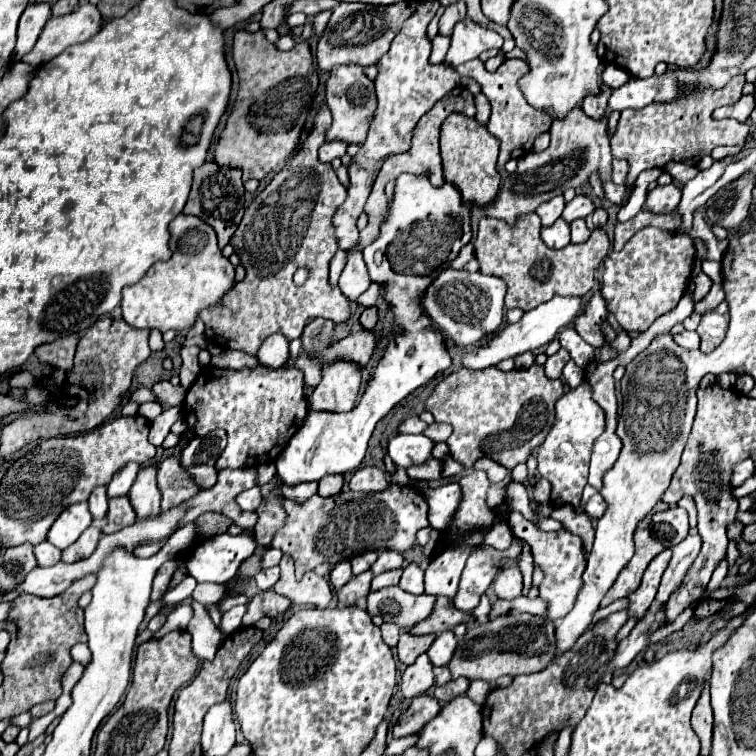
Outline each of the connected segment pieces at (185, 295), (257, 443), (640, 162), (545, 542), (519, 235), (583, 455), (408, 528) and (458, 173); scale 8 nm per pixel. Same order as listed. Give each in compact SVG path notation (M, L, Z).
M180 214L172 220L170 232L172 258L156 262L138 284L128 286L122 292L122 316L134 328L158 328L160 332L188 330L202 310L218 306L222 296L236 284L234 266L222 256L212 226L196 216Z
M202 368L184 398L184 406L188 406L184 408L184 420L196 436L206 436L206 430L216 428L224 428L228 432L228 448L220 454L216 470L254 468L258 462L272 462L280 456L308 414L302 378L302 372L296 368Z
M740 74L732 78L722 90L708 90L700 98L678 100L674 104L650 104L640 110L624 110L616 132L612 134L612 156L626 158L630 162L628 186L634 186L636 176L648 168L664 168L670 162L698 164L698 160L710 154L716 146L738 146L744 144L750 128L736 120L712 120L712 112L718 106L736 104L742 96L746 78Z
M510 512L508 514L508 524L514 532L514 536L524 538L530 546L532 546L532 554L534 554L534 562L536 566L542 568L544 572L544 580L538 586L540 590L540 598L548 604L546 610L546 620L554 622L564 618L570 610L572 604L576 600L576 594L580 590L582 584L582 574L586 568L586 552L584 552L584 542L580 536L572 536L566 530L558 530L558 532L542 532L538 530L530 520L526 520L522 514L518 512Z
M536 214L520 216L518 224L512 228L502 220L484 216L480 220L480 230L474 242L476 260L482 274L502 278L508 286L506 308L532 310L552 296L574 296L586 294L594 288L596 268L604 262L610 250L610 238L604 228L592 230L592 236L584 244L568 244L562 250L548 248L540 238L540 218Z
M584 380L578 388L566 392L556 402L556 422L546 436L544 444L538 448L538 474L552 482L552 502L554 506L572 504L578 506L582 490L588 482L588 464L592 454L592 444L606 430L606 414L592 398L592 386Z
M390 484L388 490L376 494L344 490L334 498L316 494L304 502L284 500L284 508L288 520L276 532L272 546L294 560L298 580L318 564L338 564L368 550L406 552L416 546L416 532L428 526L428 502L414 486Z
M452 114L442 124L440 150L442 150L444 180L454 184L460 190L464 202L470 202L474 206L488 206L496 200L498 190L500 190L500 174L496 170L496 160L498 160L498 150L500 150L498 138L494 138L474 118Z

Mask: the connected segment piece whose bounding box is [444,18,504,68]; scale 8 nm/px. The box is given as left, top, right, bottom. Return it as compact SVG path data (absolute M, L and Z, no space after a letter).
M470 18L460 20L452 32L452 44L450 50L444 58L444 66L448 68L458 68L460 64L478 58L484 50L491 48L501 49L504 44L502 36L496 34L494 30L488 30Z

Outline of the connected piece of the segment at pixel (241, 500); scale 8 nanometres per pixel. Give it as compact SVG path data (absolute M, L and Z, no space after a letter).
M259 486L244 490L235 498L236 503L244 511L256 511L262 500L263 497Z

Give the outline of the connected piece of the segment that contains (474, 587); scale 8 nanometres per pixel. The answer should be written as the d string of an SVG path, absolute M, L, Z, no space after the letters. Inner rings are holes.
M514 540L508 550L496 550L490 546L478 546L470 560L466 562L466 568L460 578L458 592L454 596L454 604L460 610L474 610L480 602L480 596L486 592L486 588L492 584L492 580L498 574L498 562L502 560L514 560L520 556L520 544Z

